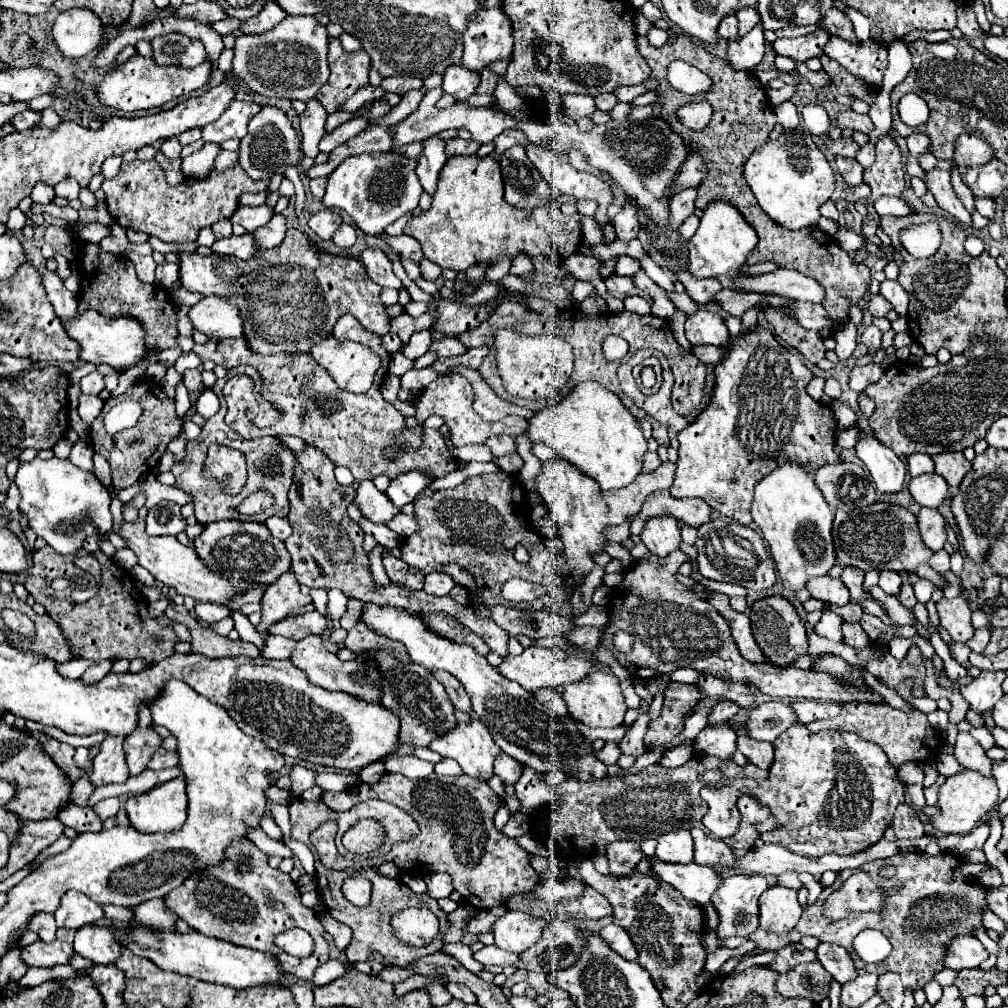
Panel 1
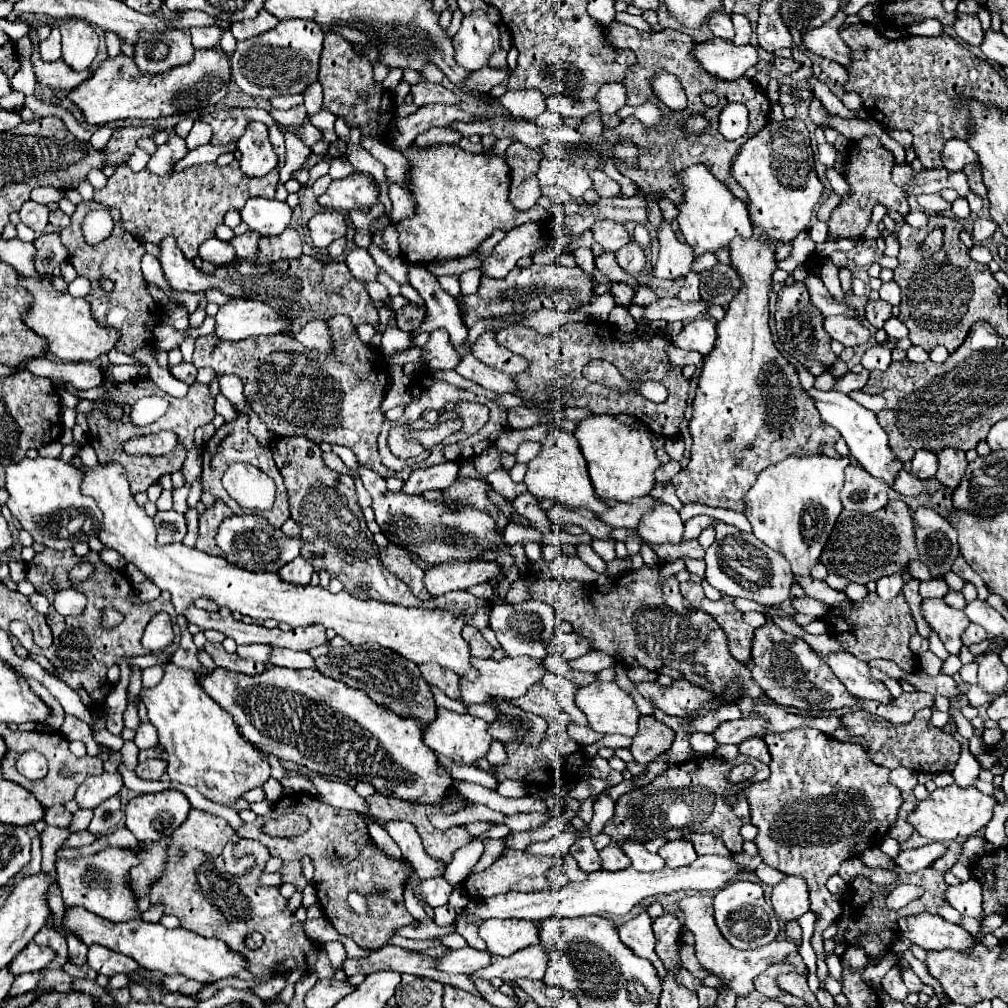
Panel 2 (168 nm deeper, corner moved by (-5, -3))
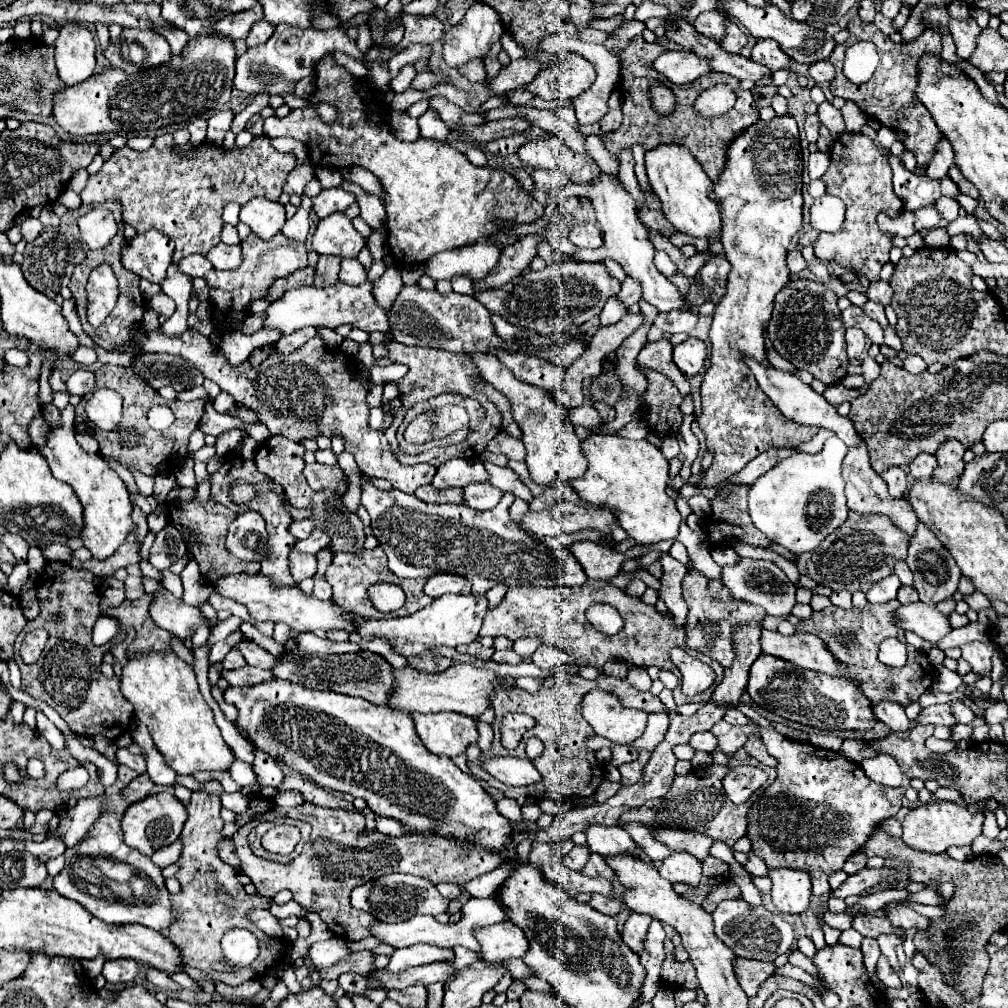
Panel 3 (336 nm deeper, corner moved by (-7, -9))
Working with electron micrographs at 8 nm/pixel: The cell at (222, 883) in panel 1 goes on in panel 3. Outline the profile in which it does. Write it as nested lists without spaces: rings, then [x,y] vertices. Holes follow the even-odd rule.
[[[194,790],[192,792],[192,802],[188,808],[188,820],[184,824],[182,830],[182,842],[184,842],[184,850],[180,856],[180,872],[176,874],[176,878],[182,884],[180,894],[172,896],[172,902],[176,904],[176,914],[178,914],[178,922],[172,924],[170,928],[170,942],[174,946],[178,946],[178,950],[182,952],[182,960],[184,964],[202,970],[208,980],[212,982],[222,982],[226,986],[238,986],[246,980],[252,978],[260,978],[262,974],[266,974],[266,970],[270,966],[274,966],[276,962],[284,960],[286,956],[286,948],[288,942],[282,938],[272,938],[266,936],[264,932],[260,932],[248,918],[246,914],[252,908],[268,908],[270,900],[264,896],[248,896],[244,892],[244,886],[236,880],[236,872],[232,866],[224,864],[218,858],[218,844],[222,840],[220,830],[222,830],[224,822],[220,818],[220,796],[218,794],[210,794],[206,790]],[[232,928],[246,928],[250,932],[256,934],[258,944],[260,944],[260,954],[258,958],[244,968],[236,968],[236,972],[228,972],[228,974],[218,974],[210,968],[212,962],[226,962],[220,948],[220,940],[222,936],[232,930]]]

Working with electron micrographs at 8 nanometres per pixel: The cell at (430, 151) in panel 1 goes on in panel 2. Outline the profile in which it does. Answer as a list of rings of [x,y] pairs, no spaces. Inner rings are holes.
[[[430,128],[422,132],[414,146],[416,148],[430,148],[430,146],[456,146],[460,142],[460,134],[454,132],[452,128]]]

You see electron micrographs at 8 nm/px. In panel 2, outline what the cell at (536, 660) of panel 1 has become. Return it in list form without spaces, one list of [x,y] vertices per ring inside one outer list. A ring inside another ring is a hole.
[[[472,658],[474,666],[480,670],[480,678],[470,682],[466,678],[460,678],[462,684],[462,702],[464,704],[480,704],[486,702],[486,698],[490,696],[502,696],[502,698],[520,698],[522,694],[526,694],[526,690],[538,682],[542,682],[544,674],[546,674],[546,666],[542,662],[534,662],[534,658],[502,658],[502,660],[480,660],[480,658]]]

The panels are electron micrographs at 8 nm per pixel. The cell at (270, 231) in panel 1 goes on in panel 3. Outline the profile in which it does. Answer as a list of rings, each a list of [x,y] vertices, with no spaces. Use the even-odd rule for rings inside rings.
[[[216,244],[216,248],[212,248],[206,258],[212,262],[212,266],[216,270],[234,270],[240,266],[242,254],[240,254],[240,246],[228,246],[228,244]]]

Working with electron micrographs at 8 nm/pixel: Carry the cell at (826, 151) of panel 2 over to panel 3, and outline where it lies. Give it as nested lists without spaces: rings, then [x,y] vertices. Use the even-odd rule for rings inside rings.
[[[814,152],[808,158],[808,176],[814,178],[822,178],[824,172],[828,170],[828,154],[824,152]]]

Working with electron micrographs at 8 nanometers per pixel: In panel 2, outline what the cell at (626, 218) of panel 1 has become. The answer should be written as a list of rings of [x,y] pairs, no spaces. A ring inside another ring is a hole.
[[[602,220],[602,222],[594,224],[592,232],[594,232],[596,242],[608,252],[616,252],[622,246],[630,244],[630,240],[632,240],[630,234],[626,232],[626,228],[618,222],[612,222],[612,220]]]

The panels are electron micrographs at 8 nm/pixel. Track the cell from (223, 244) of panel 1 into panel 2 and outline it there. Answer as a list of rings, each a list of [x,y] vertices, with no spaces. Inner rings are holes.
[[[210,238],[208,242],[204,242],[200,246],[200,252],[202,260],[208,260],[212,262],[214,266],[220,266],[220,264],[226,264],[226,262],[232,262],[236,258],[234,254],[234,248],[230,246],[228,240],[218,240],[218,238]]]

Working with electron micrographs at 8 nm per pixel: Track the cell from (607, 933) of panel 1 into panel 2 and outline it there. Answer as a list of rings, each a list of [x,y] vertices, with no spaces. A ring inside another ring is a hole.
[[[642,912],[640,916],[628,920],[618,928],[620,940],[640,958],[648,958],[652,964],[658,964],[658,956],[654,952],[654,934],[650,928],[652,920],[648,912]]]

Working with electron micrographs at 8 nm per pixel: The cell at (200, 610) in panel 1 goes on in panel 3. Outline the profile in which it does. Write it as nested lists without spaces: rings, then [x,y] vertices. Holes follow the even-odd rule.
[[[188,562],[188,566],[180,572],[182,584],[184,584],[184,602],[198,606],[200,602],[208,600],[212,588],[202,580],[202,574],[198,570],[198,564]]]

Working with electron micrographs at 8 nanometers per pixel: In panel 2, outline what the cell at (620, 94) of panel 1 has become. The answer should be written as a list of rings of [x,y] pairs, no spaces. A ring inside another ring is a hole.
[[[604,84],[596,96],[600,104],[600,114],[616,114],[626,104],[626,90],[622,84]]]

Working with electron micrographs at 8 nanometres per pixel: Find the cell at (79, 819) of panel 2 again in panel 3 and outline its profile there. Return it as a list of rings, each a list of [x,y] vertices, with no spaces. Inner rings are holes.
[[[46,838],[46,840],[40,842],[40,844],[28,840],[24,846],[26,846],[28,852],[32,852],[36,858],[40,858],[40,856],[56,858],[56,856],[64,854],[64,850],[66,850],[66,846],[64,846],[64,842],[62,842],[60,838]]]

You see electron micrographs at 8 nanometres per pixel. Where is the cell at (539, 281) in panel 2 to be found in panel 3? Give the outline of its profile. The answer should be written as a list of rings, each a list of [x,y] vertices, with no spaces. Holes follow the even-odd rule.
[[[562,260],[546,266],[542,272],[516,276],[506,286],[480,292],[474,298],[490,312],[504,316],[518,328],[526,328],[536,334],[554,334],[598,316],[606,300],[616,296],[616,292],[620,292],[620,282],[608,274],[602,262]]]

